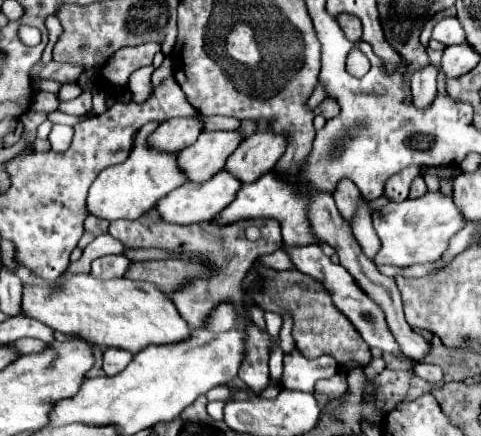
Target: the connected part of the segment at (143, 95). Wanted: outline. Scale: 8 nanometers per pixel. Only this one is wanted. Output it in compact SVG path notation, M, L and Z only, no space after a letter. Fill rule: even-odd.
M146 66L136 70L136 74L132 74L128 82L128 90L134 102L144 102L146 98L152 96L152 80L150 80L152 72L154 72L154 66Z

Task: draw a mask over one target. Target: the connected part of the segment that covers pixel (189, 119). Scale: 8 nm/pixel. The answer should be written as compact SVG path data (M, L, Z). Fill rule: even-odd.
M200 114L172 118L156 128L156 132L150 136L150 142L158 150L162 148L168 152L180 152L192 142L196 142L202 130L204 130L204 118Z

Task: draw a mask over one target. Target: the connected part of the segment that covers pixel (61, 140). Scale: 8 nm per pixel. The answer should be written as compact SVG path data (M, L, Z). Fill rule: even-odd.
M54 124L52 126L52 132L48 136L50 140L50 146L54 152L64 152L70 148L72 144L72 136L74 136L74 130L70 126L62 126L62 124Z

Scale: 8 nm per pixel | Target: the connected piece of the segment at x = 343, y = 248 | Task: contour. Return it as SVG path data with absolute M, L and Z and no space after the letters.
M316 194L312 198L312 204L310 204L310 222L312 222L312 228L314 228L314 234L324 240L326 244L330 244L332 248L336 248L338 256L340 256L340 264L352 274L352 278L356 280L356 284L368 294L368 298L372 298L384 312L386 316L386 324L390 328L390 332L394 334L396 342L400 344L400 350L404 350L404 354L408 354L412 360L422 360L424 354L430 352L430 340L426 340L424 336L416 334L406 318L404 318L404 310L402 310L402 300L400 300L400 292L396 290L396 282L394 278L388 278L388 276L382 276L374 262L368 260L364 254L362 254L362 248L358 246L350 226L340 218L340 212L336 210L336 204L334 204L334 198L330 194Z

